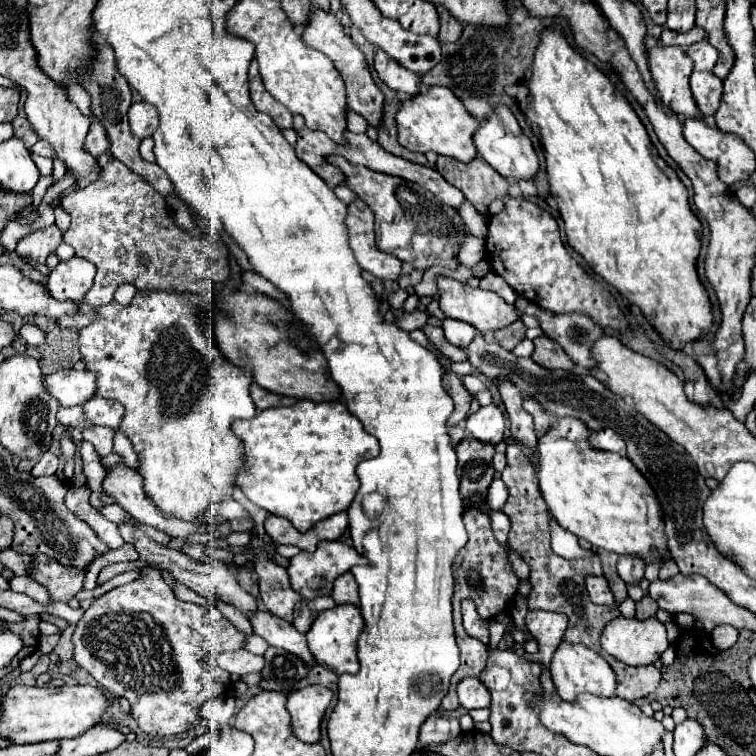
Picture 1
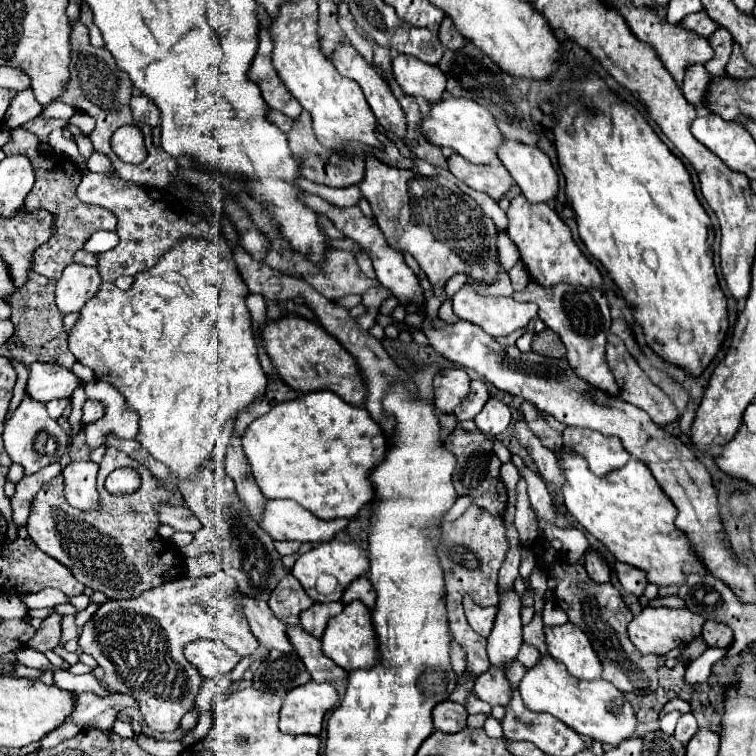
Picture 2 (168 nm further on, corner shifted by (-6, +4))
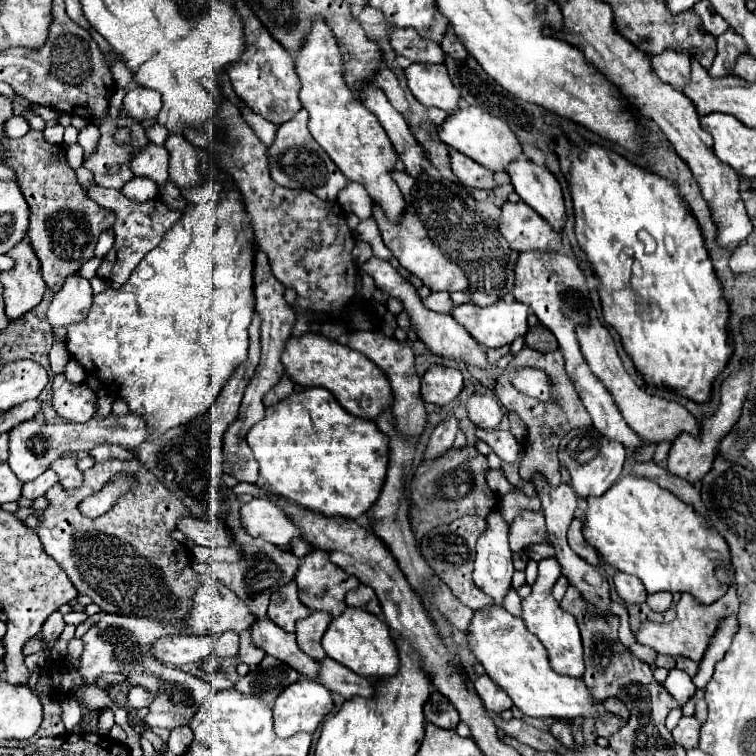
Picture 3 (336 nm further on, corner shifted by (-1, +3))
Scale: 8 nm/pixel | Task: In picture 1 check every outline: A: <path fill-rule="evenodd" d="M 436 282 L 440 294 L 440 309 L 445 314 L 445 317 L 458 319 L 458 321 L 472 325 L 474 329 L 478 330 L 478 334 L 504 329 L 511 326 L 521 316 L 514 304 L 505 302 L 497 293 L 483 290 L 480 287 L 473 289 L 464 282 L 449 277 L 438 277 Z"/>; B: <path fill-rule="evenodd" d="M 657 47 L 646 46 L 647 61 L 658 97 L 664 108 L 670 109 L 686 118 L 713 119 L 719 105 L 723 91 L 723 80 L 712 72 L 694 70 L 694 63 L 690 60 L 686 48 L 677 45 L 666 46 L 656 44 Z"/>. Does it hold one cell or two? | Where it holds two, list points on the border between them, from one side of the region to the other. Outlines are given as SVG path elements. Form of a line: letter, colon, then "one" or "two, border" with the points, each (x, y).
A: one
B: two, border (693, 69), (688, 78), (689, 91), (692, 94), (693, 103), (702, 117)

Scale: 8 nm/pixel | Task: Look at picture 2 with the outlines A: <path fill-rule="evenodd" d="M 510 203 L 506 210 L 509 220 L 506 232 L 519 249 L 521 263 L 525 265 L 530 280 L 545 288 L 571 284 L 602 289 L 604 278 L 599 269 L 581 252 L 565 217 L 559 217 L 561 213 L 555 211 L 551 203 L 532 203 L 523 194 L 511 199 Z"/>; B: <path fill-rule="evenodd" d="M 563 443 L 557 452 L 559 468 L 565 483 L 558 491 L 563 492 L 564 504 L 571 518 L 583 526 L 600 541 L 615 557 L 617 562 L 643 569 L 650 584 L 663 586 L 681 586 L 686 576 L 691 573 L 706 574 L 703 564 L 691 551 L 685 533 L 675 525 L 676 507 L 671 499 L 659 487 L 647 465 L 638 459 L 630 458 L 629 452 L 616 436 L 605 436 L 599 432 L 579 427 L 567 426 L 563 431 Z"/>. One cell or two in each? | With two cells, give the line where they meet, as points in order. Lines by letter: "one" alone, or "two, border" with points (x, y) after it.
A: one
B: two, border (564, 446), (575, 450), (586, 461), (588, 467), (600, 475), (625, 464), (630, 458)

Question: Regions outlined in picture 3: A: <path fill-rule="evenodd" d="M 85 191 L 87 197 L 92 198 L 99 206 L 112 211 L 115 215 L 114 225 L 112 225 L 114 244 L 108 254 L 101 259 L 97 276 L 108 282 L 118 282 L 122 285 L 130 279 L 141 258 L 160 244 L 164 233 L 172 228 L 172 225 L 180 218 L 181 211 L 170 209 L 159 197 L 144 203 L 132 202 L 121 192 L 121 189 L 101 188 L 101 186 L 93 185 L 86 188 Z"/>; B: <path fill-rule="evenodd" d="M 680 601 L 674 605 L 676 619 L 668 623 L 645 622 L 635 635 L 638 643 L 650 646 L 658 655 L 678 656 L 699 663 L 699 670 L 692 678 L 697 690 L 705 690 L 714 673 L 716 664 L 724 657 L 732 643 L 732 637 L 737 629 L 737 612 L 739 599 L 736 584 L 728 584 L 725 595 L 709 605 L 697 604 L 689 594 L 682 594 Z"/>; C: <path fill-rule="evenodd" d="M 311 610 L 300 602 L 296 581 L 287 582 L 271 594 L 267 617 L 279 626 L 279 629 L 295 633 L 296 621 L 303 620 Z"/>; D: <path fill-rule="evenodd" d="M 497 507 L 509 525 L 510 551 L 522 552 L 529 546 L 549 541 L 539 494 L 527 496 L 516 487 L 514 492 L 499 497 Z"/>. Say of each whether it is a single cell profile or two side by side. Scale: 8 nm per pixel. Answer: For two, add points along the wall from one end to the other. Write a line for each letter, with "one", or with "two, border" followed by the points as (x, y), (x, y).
A: one
B: two, border (736, 615), (728, 615), (719, 624), (705, 649), (701, 663)
C: one
D: two, border (540, 511), (525, 509), (510, 525)

